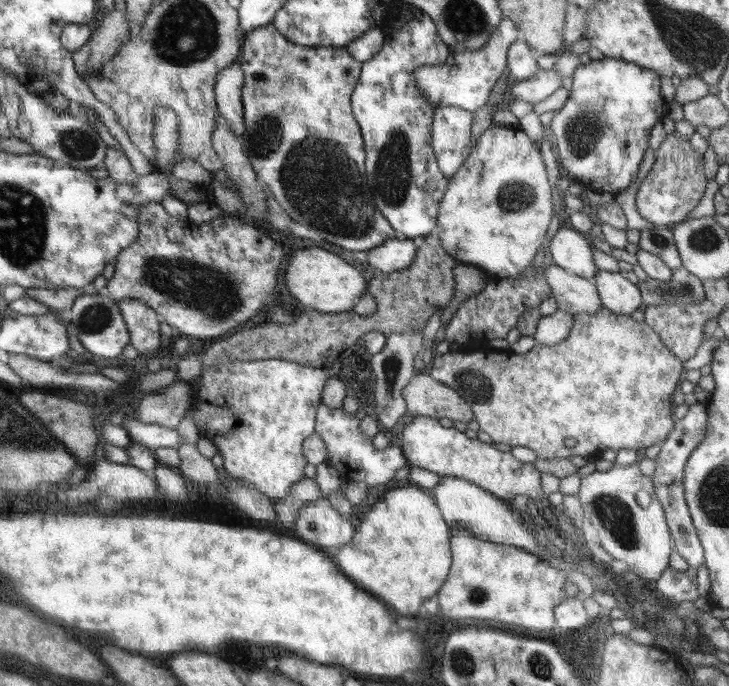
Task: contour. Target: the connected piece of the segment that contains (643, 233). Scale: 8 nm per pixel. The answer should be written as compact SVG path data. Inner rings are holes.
M668 227L646 228L640 231L637 248L655 253L661 257L672 270L683 267L681 256L676 248L672 231Z

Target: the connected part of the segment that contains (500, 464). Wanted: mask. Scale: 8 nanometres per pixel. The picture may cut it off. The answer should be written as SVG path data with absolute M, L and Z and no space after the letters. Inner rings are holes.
M429 416L413 417L412 422L405 424L402 430L402 446L400 449L408 457L411 466L418 466L422 470L430 470L440 477L455 476L465 478L497 496L514 503L516 495L526 495L530 498L547 497L543 492L542 472L533 464L524 463L512 456L510 451L500 451L494 444L486 444L479 439L472 440L464 432L454 427L444 427L438 419Z

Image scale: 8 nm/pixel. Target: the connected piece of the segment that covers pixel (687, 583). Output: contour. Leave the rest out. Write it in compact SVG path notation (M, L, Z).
M667 568L656 579L656 590L669 598L673 604L684 601L698 600L702 594L698 582L686 573L673 568Z

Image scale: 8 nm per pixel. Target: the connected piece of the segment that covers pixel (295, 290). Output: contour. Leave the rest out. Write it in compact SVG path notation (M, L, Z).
M308 248L308 250L296 250L292 258L288 261L288 266L284 268L286 275L283 276L286 290L309 310L317 310L320 313L342 313L352 311L352 304L362 298L366 280L358 270L354 270L350 264L346 264L342 258L338 258L332 252L326 252L322 248Z

